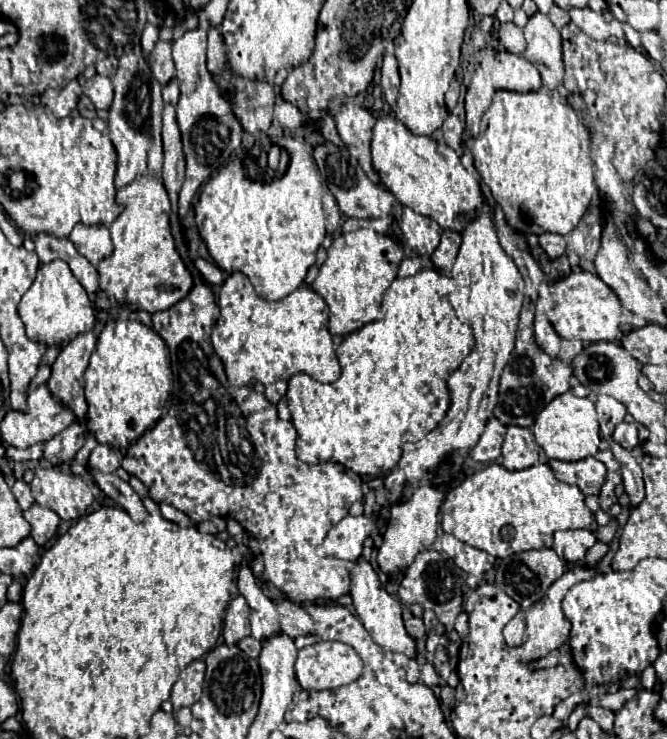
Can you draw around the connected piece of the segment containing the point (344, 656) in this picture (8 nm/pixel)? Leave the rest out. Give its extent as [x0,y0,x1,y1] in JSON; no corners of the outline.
[296,642,362,690]

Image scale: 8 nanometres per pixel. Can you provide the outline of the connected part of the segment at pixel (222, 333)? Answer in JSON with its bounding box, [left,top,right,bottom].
[212,272,342,386]

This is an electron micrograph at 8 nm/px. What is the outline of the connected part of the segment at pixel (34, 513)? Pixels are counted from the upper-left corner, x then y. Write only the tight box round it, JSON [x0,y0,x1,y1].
[24,504,60,544]

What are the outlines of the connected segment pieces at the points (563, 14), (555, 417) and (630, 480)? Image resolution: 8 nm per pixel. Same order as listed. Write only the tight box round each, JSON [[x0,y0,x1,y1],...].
[[548,6,570,30],[532,392,600,462],[612,442,644,506]]

